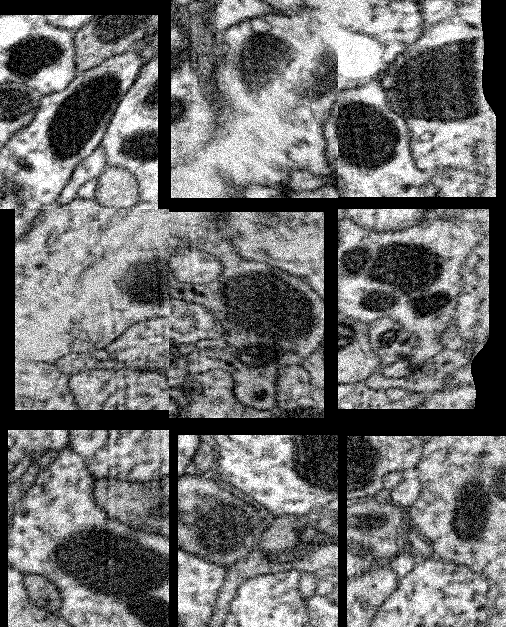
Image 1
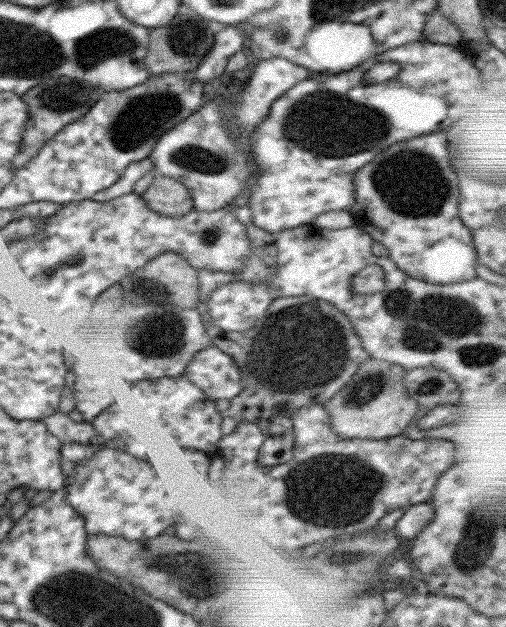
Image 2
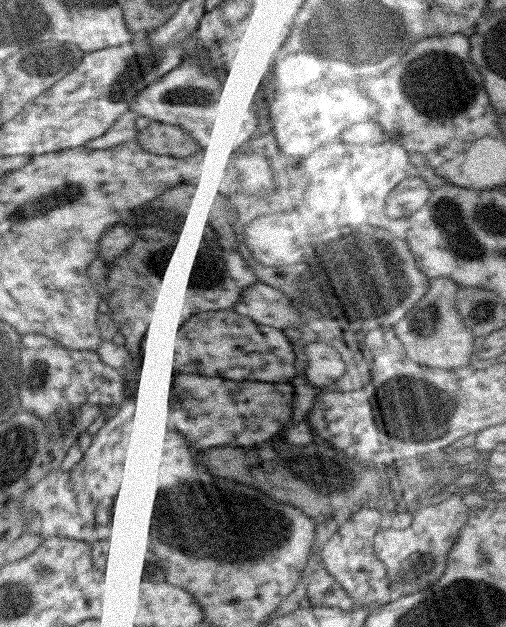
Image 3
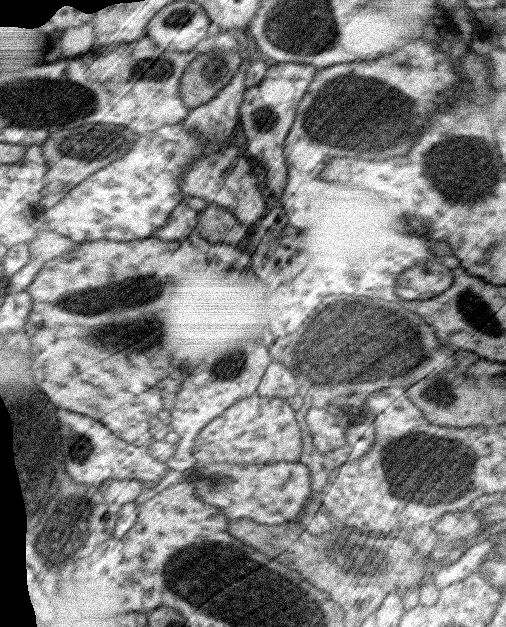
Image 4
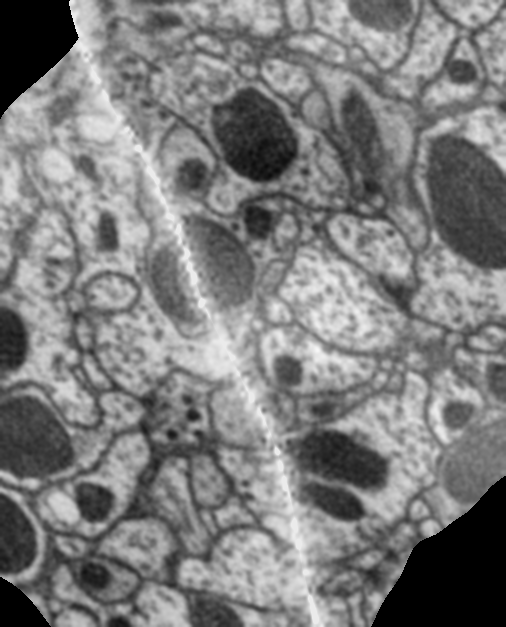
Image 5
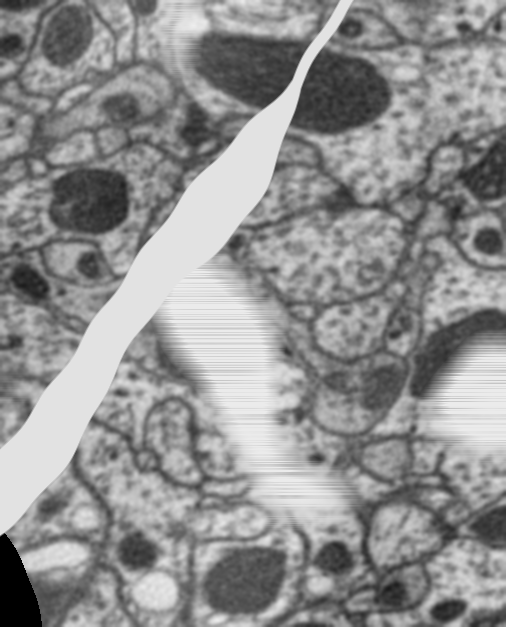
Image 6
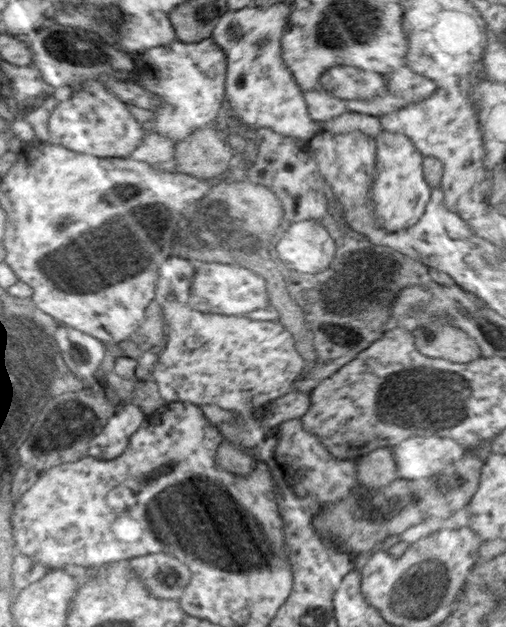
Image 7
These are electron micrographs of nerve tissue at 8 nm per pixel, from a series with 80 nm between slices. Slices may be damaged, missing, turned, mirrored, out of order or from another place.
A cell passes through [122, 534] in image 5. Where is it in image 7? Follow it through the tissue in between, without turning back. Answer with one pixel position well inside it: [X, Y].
[190, 80]

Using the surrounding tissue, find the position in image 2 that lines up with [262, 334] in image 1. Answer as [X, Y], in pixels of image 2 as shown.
[291, 381]

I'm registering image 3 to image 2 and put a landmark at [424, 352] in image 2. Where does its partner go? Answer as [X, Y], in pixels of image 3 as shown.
[475, 265]

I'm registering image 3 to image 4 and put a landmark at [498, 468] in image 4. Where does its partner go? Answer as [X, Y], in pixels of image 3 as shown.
[475, 414]

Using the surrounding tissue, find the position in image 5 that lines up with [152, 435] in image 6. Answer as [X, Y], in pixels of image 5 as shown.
[95, 290]

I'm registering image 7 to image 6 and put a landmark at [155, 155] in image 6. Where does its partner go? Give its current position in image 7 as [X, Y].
[326, 441]

